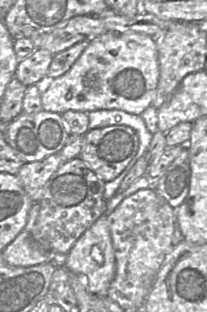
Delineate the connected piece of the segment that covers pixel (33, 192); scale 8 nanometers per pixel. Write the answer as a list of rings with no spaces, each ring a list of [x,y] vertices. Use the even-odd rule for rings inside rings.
[[[58,152],[42,160],[24,163],[21,166],[17,176],[32,201],[39,202],[48,181],[63,163],[61,153]]]

